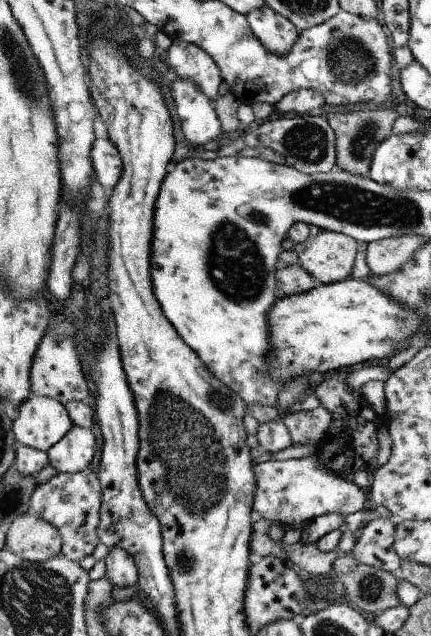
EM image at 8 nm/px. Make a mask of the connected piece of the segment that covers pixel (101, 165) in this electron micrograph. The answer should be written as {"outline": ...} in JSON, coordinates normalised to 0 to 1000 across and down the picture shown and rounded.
{"outline":[[[225,220],[216,230],[218,270],[232,289],[246,299],[244,305],[260,305],[288,270],[288,256],[271,228],[255,220]]]}

